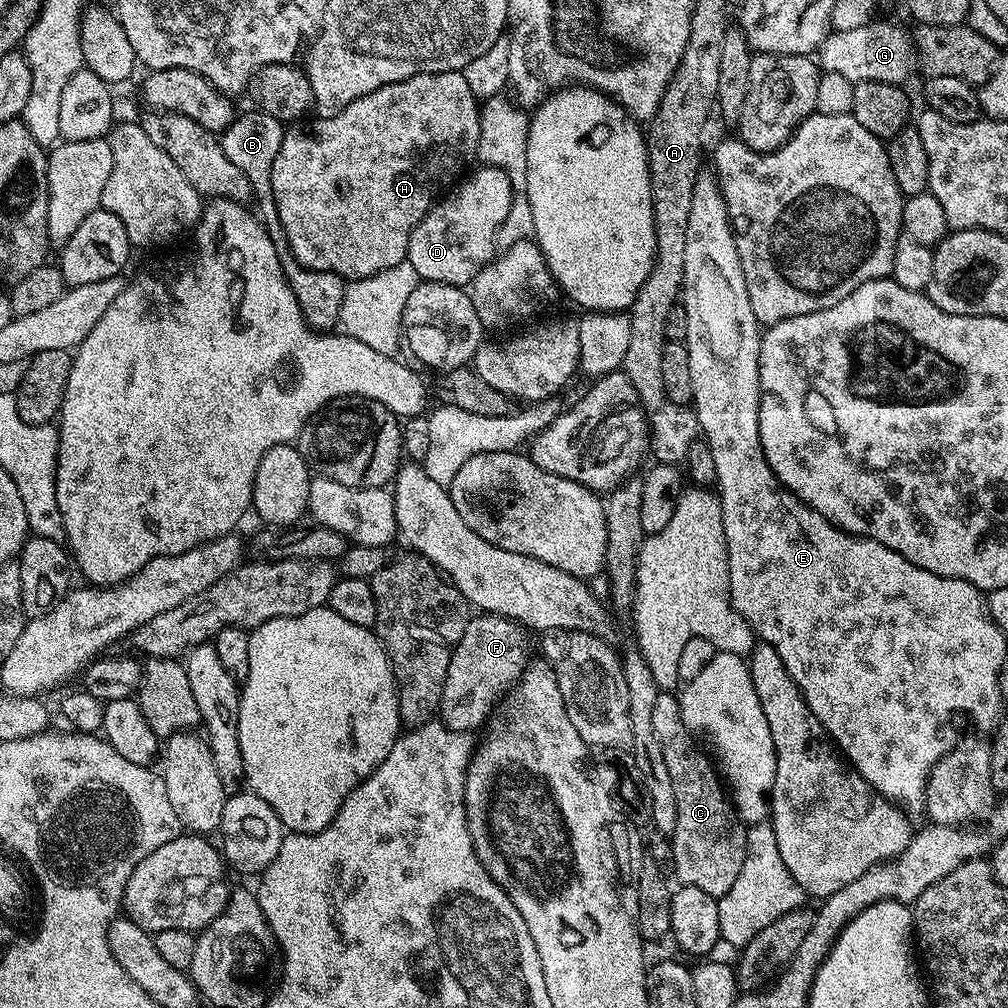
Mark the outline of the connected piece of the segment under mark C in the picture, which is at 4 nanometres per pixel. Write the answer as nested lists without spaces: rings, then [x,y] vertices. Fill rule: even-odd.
[[[661,691],[658,702],[654,702],[654,734],[658,738],[658,746],[662,746],[662,758],[666,758],[666,771],[670,774],[670,783],[674,786],[674,802],[678,802],[678,814],[674,826],[670,829],[670,839],[672,841],[672,862],[671,871],[676,871],[676,876],[681,885],[686,887],[697,887],[705,894],[710,894],[717,898],[724,896],[730,890],[730,886],[734,886],[734,882],[738,879],[738,874],[742,871],[742,862],[746,862],[746,842],[748,841],[748,828],[743,820],[736,814],[736,809],[730,799],[729,793],[726,791],[725,785],[722,783],[722,777],[718,771],[717,765],[696,745],[697,737],[685,726],[684,719],[680,717],[680,702],[671,691]]]

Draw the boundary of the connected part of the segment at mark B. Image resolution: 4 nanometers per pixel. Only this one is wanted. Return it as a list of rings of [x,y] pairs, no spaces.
[[[251,110],[237,115],[229,128],[219,133],[218,139],[226,158],[246,174],[252,187],[254,204],[260,207],[258,219],[264,225],[266,234],[270,234],[270,242],[274,242],[274,250],[278,254],[278,262],[288,279],[294,298],[298,298],[298,306],[304,315],[304,321],[313,330],[332,330],[339,325],[342,298],[346,287],[345,281],[333,272],[315,272],[303,268],[294,258],[290,250],[290,242],[286,242],[286,230],[282,230],[282,218],[278,218],[278,206],[274,202],[274,190],[270,186],[270,170],[274,166],[274,158],[278,158],[278,146],[282,146],[285,125],[278,118],[259,110]]]

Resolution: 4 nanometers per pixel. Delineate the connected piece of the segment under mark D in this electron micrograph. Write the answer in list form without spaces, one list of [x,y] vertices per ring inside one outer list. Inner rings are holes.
[[[480,166],[477,169],[473,176],[465,175],[447,195],[437,199],[428,213],[418,222],[418,226],[414,226],[410,234],[407,259],[410,266],[414,266],[414,270],[420,275],[421,281],[468,286],[494,258],[494,253],[497,251],[498,226],[502,226],[502,218],[506,218],[506,213],[510,210],[512,187],[510,178],[506,178],[501,168]]]

